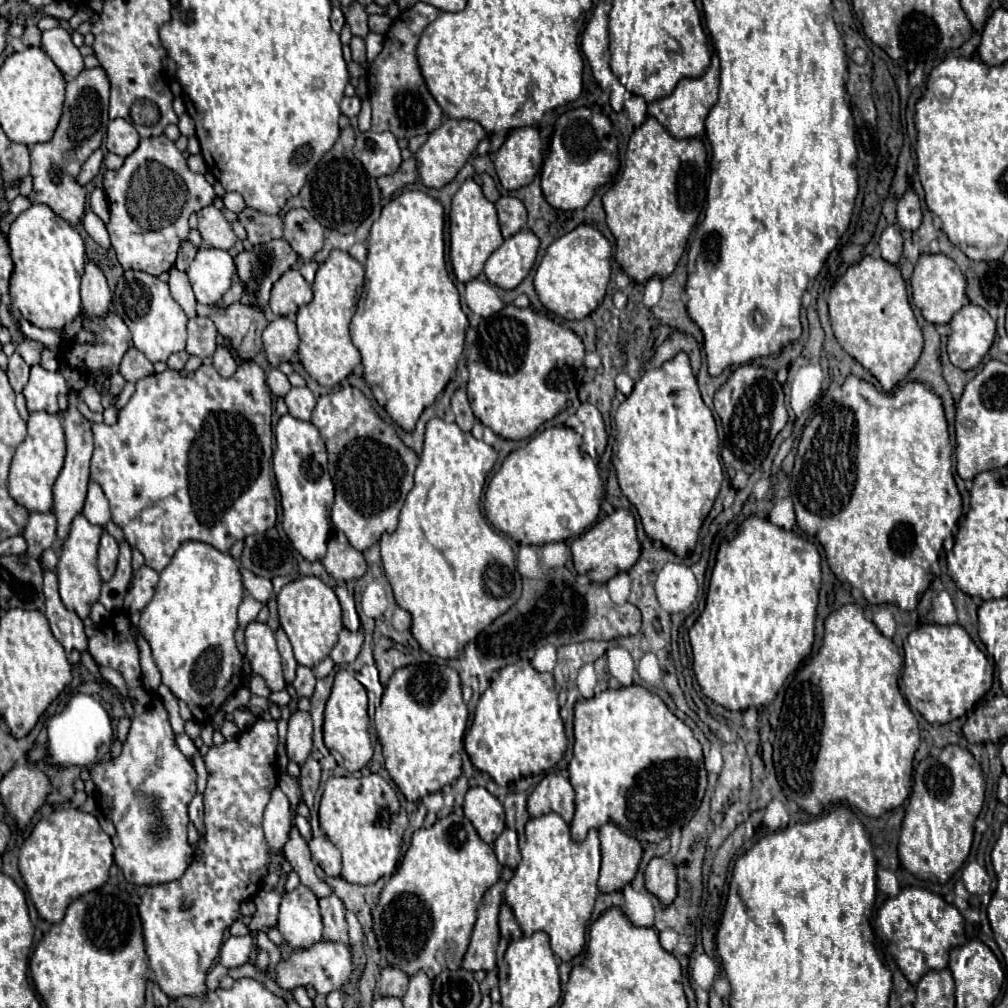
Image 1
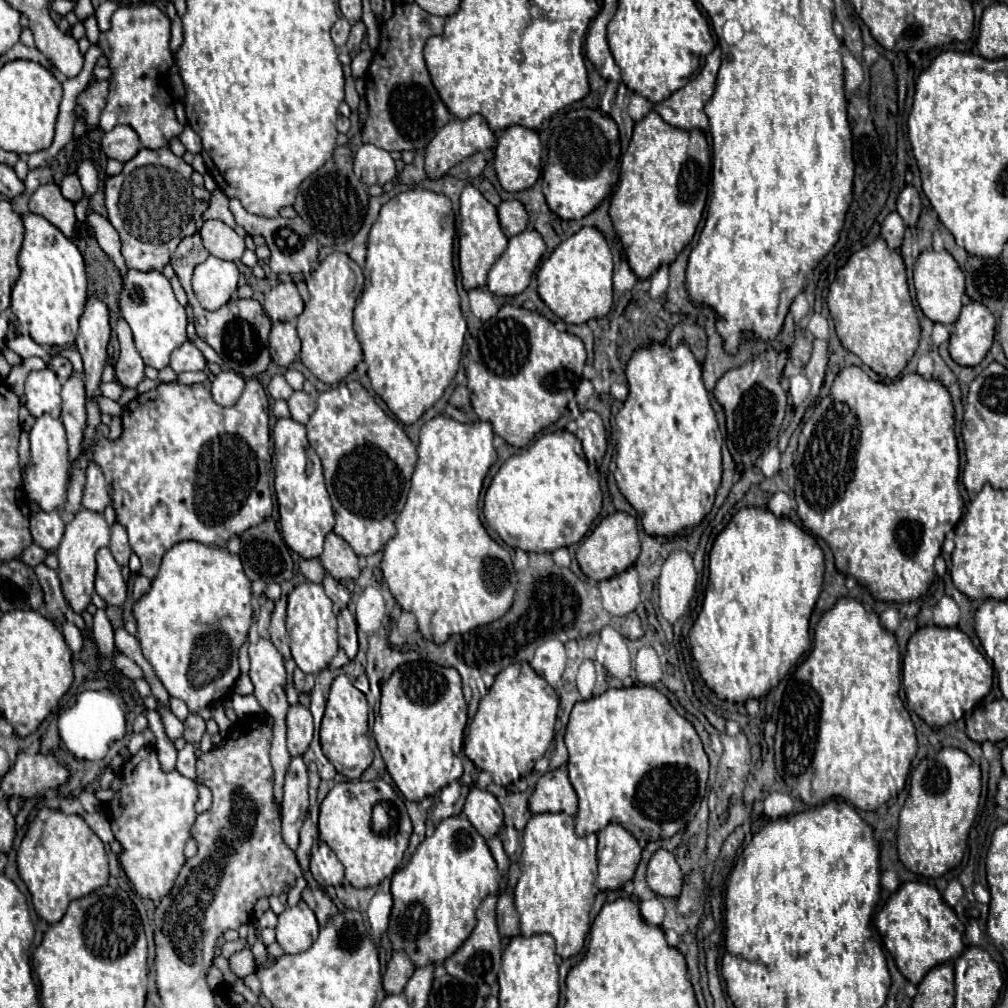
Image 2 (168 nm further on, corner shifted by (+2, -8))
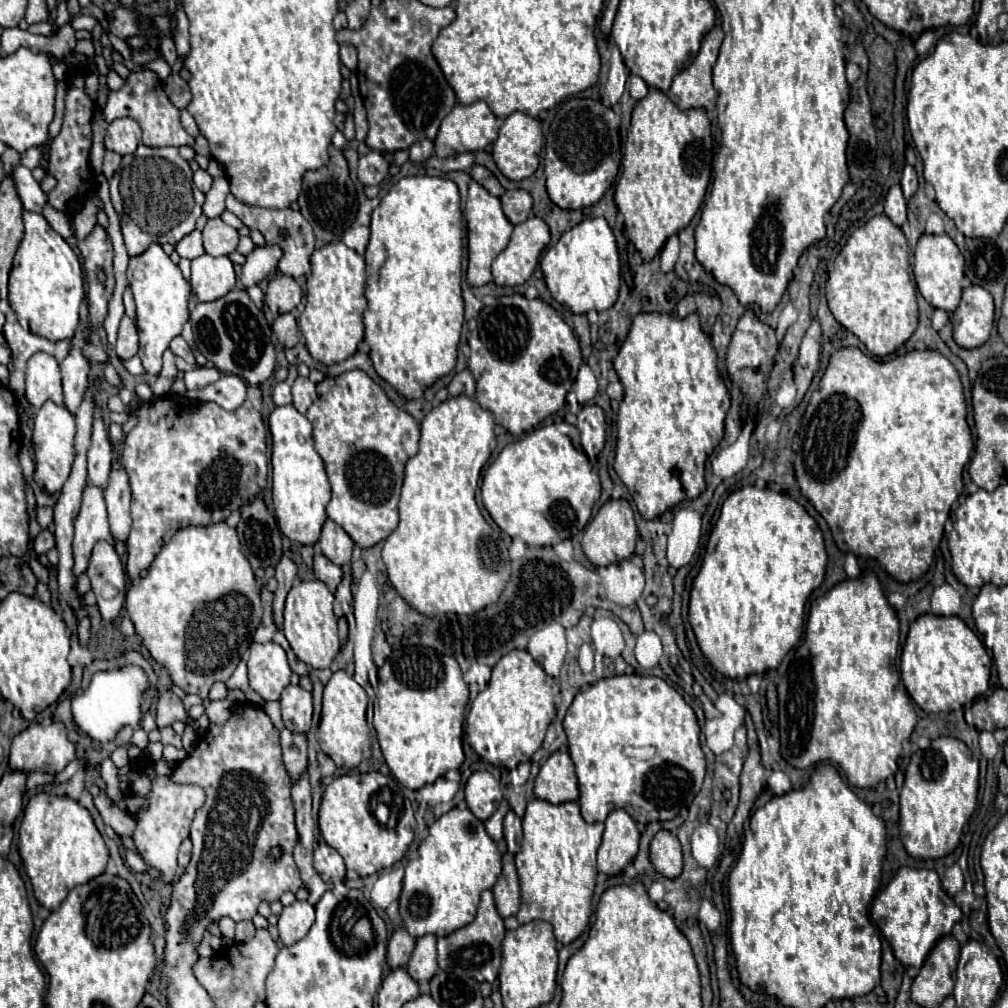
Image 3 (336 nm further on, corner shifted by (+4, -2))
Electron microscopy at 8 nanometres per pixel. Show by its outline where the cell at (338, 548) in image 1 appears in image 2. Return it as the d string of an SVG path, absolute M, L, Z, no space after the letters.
M329 532L325 538L325 550L319 556L323 568L337 580L355 580L359 578L359 560L353 548L335 532Z

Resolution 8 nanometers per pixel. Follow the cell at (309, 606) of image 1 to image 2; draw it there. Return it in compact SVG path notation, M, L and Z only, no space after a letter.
M305 582L289 594L287 604L287 630L291 636L291 656L297 666L307 674L319 674L337 654L337 620L333 614L333 602L327 598L321 584Z

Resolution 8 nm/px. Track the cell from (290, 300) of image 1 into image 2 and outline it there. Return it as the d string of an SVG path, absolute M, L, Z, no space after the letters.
M291 280L279 282L265 296L263 310L271 318L271 322L287 322L297 318L303 312L303 300L297 292L297 286Z

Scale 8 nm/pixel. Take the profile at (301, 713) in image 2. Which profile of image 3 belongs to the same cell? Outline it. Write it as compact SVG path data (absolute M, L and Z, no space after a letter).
M289 684L281 694L281 714L287 730L291 730L293 734L307 734L313 714L311 692Z

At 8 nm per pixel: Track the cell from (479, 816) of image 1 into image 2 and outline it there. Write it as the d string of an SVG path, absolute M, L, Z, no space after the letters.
M471 788L463 812L485 840L495 836L503 826L503 810L497 798L487 790Z

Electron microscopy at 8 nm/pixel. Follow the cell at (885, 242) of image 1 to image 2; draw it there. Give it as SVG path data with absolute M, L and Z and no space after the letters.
M891 212L883 226L881 226L881 236L887 240L889 248L893 250L899 250L901 248L901 242L903 242L903 234L905 234L905 224L901 220L901 216L897 212Z

